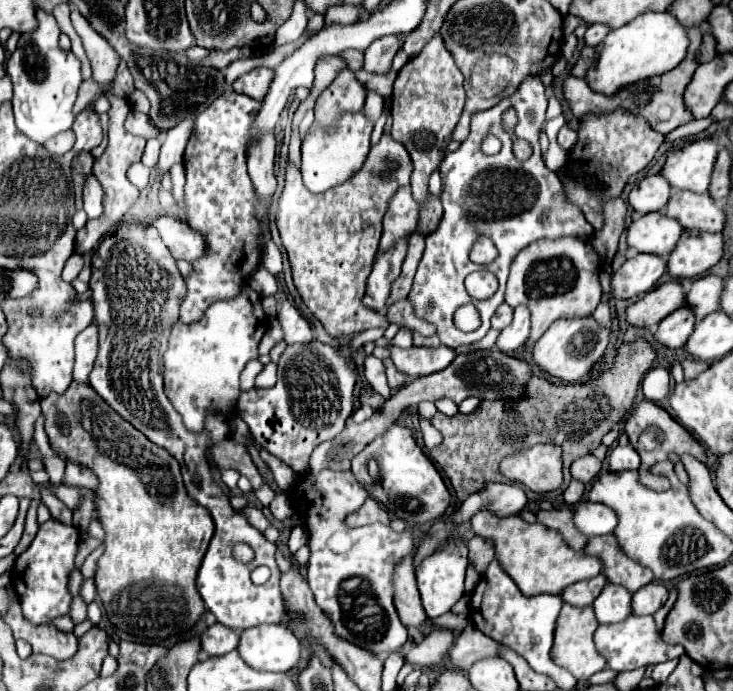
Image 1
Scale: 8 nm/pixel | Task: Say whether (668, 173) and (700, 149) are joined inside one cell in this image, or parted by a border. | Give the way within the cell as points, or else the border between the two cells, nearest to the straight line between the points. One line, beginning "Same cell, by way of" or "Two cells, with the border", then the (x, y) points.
Same cell, by way of (684, 162)

